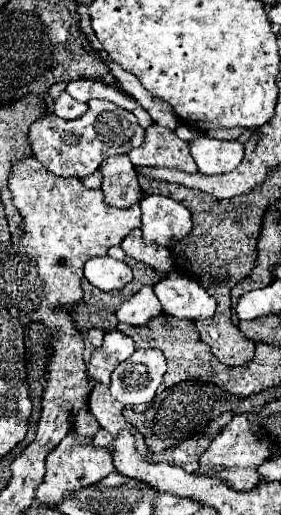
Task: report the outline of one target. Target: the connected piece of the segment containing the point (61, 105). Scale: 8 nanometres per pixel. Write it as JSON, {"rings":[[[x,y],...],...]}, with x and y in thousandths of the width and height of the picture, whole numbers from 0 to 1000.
{"rings":[[[224,179],[203,194],[196,194],[196,221],[224,233],[267,233],[288,229],[310,217],[310,202],[274,198],[267,190],[253,190],[238,179]]]}

